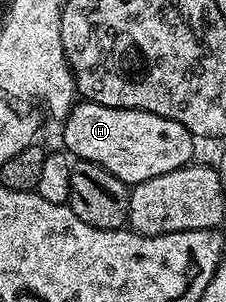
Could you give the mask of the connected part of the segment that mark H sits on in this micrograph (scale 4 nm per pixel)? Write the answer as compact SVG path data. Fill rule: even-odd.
M86 100L71 107L62 126L68 155L97 164L128 184L147 182L165 172L178 172L194 159L191 157L197 145L195 135L188 132L185 124L177 124L177 120L144 110L118 110Z

